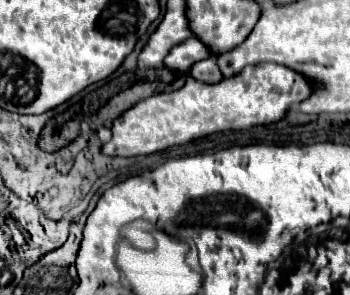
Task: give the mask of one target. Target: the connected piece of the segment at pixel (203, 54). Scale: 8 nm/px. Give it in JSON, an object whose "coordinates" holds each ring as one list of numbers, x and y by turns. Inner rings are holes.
{"coordinates":[[192,36,186,42,172,48,172,52,166,58,166,66,172,70,178,70,178,72,188,72,196,62,206,60,210,56,212,56,210,48,202,40]]}

